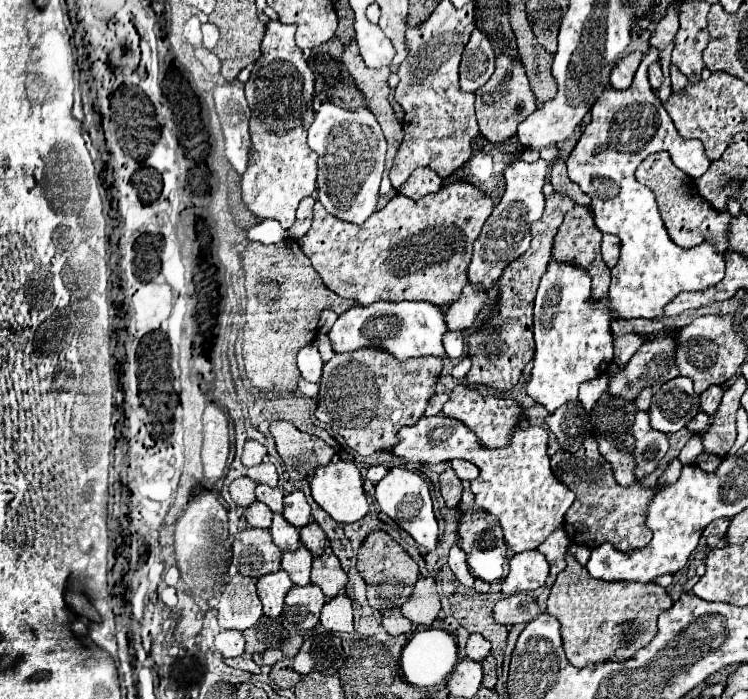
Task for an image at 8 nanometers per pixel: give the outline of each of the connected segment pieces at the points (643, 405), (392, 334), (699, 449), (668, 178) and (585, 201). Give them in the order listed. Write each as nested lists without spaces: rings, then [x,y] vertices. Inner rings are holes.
[[[655,383],[653,385],[649,385],[643,393],[641,393],[641,397],[635,401],[635,405],[641,409],[641,411],[647,411],[649,407],[651,407],[651,397],[653,397],[653,394],[657,393],[659,389],[661,388],[661,383]]]
[[[377,301],[375,305],[353,305],[341,313],[329,331],[335,353],[347,353],[361,347],[377,347],[395,355],[399,361],[409,357],[439,357],[447,361],[443,333],[447,333],[445,309],[425,301]]]
[[[697,435],[697,437],[691,437],[689,443],[681,449],[679,459],[681,459],[683,465],[687,465],[687,463],[695,463],[697,457],[699,457],[701,453],[703,453],[703,445],[701,445],[701,437]]]
[[[665,151],[649,155],[639,165],[637,181],[655,193],[663,223],[667,227],[667,233],[677,245],[687,249],[691,245],[699,245],[703,239],[713,237],[717,241],[717,251],[725,253],[725,249],[727,249],[727,225],[729,225],[731,215],[729,213],[717,213],[703,197],[699,197],[699,191],[695,189],[695,181],[689,175],[685,175],[681,169],[677,169]]]
[[[555,161],[555,163],[553,163],[549,179],[551,179],[551,185],[553,185],[553,189],[555,189],[557,193],[567,195],[569,199],[573,199],[573,201],[579,203],[579,205],[585,205],[587,209],[591,207],[591,197],[587,197],[587,195],[579,189],[579,185],[573,183],[573,181],[567,177],[565,161]]]

